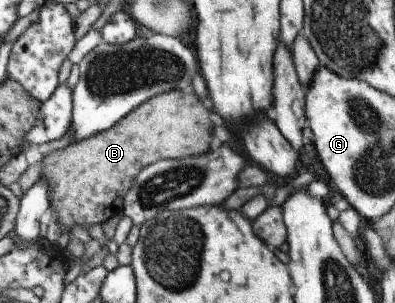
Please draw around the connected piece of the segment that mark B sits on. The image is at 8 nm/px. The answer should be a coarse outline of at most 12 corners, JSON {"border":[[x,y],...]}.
{"border":[[173,89],[40,160],[63,231],[121,214],[135,175],[207,153]]}

